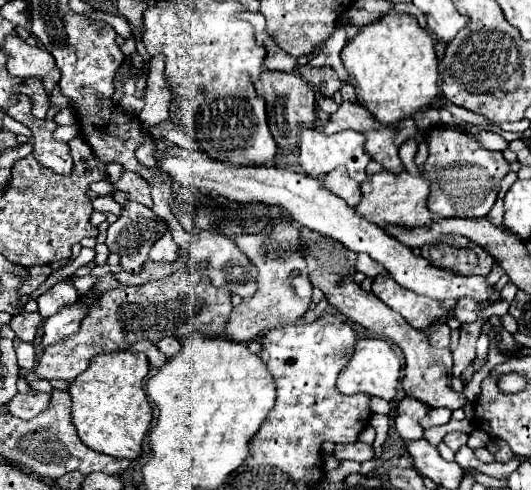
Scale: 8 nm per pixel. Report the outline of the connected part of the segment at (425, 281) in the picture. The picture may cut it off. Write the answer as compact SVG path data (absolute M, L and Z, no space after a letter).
M183 147L169 149L165 151L165 155L155 153L155 157L157 157L157 167L167 171L175 179L175 183L183 187L199 187L203 191L215 191L227 199L241 201L241 203L263 203L263 205L285 207L299 225L317 231L325 237L331 237L355 253L367 253L371 259L381 263L399 285L419 295L427 295L439 301L443 299L457 301L461 297L473 297L477 301L501 299L501 295L497 295L495 289L487 285L485 277L455 275L451 271L429 265L429 261L423 257L413 255L411 249L405 249L405 245L401 245L397 239L389 237L383 229L363 219L355 211L355 207L349 207L341 197L325 189L321 179L303 173L293 173L281 167L237 167L225 161L209 159L201 151L189 151Z

